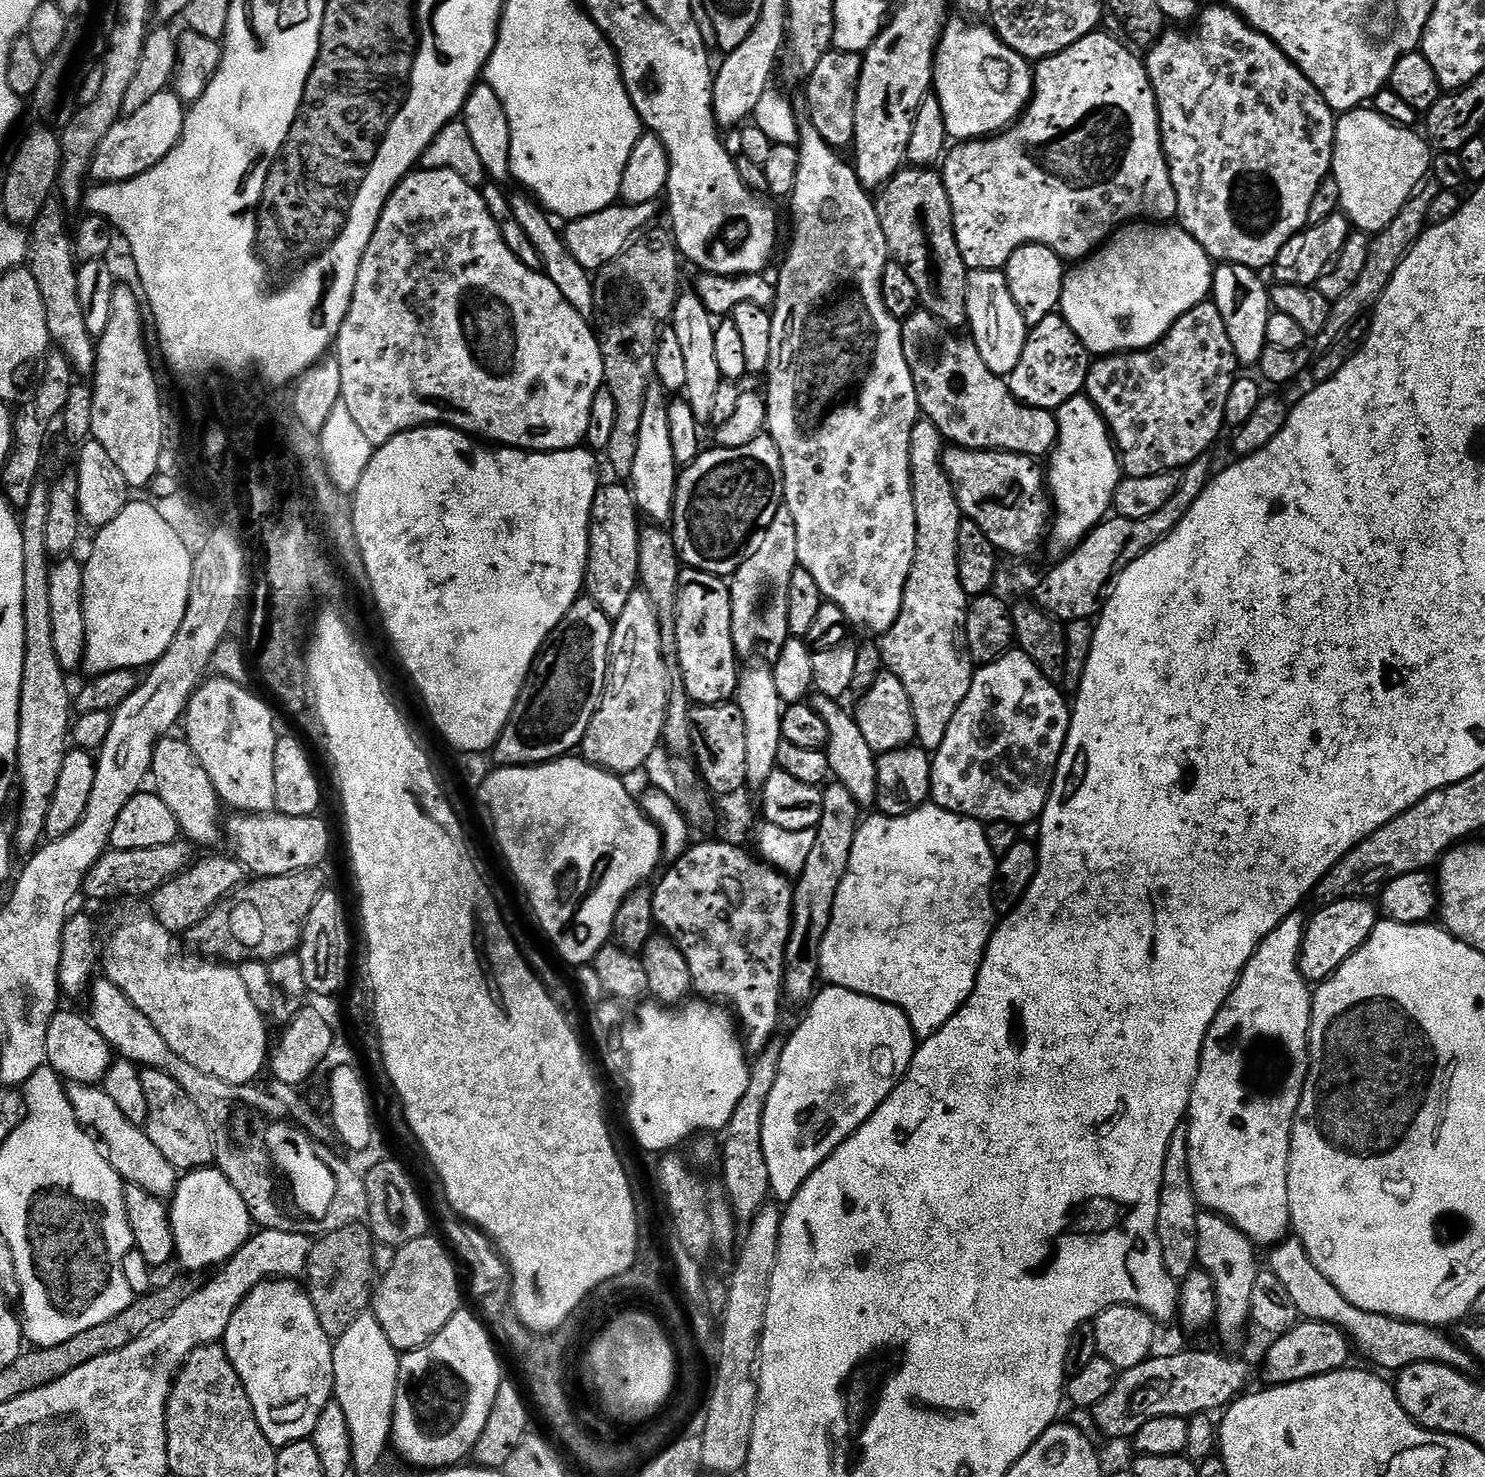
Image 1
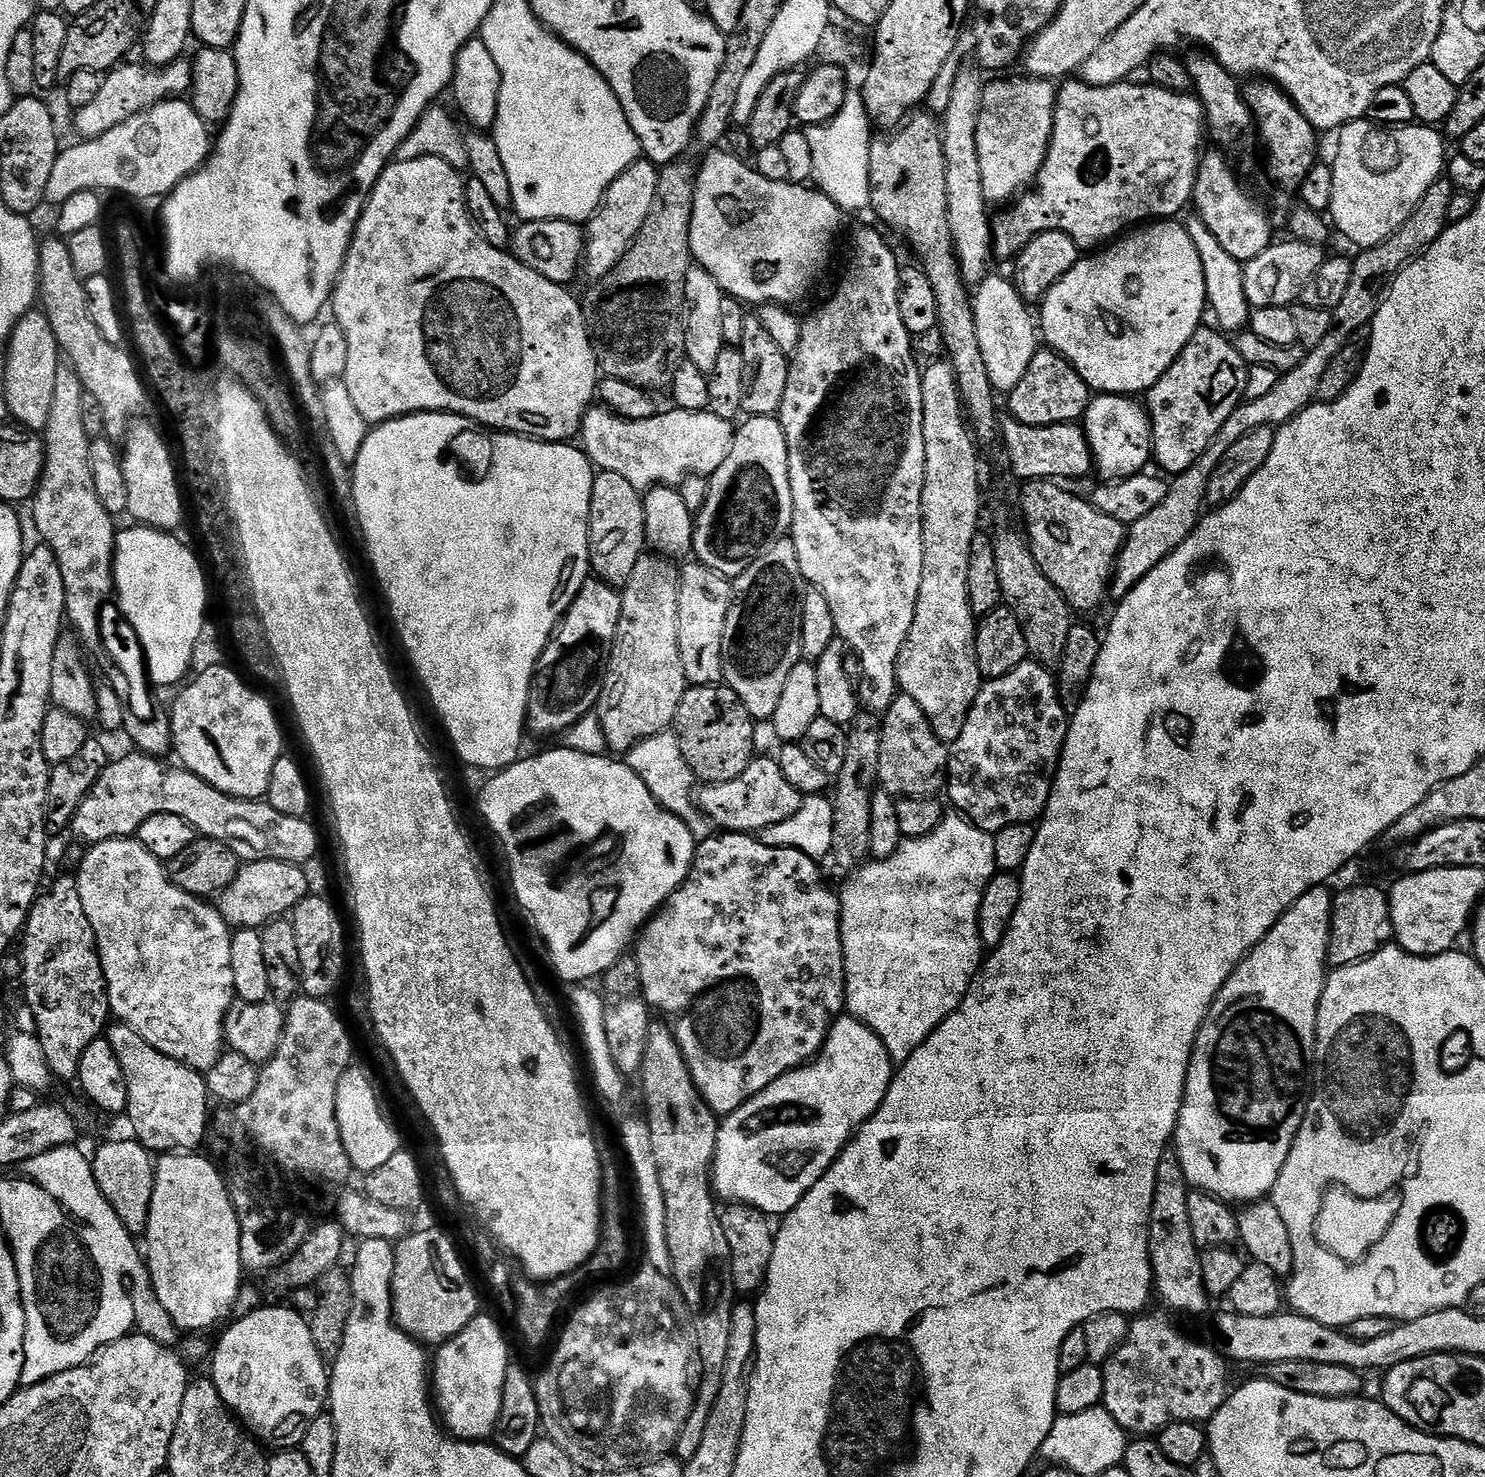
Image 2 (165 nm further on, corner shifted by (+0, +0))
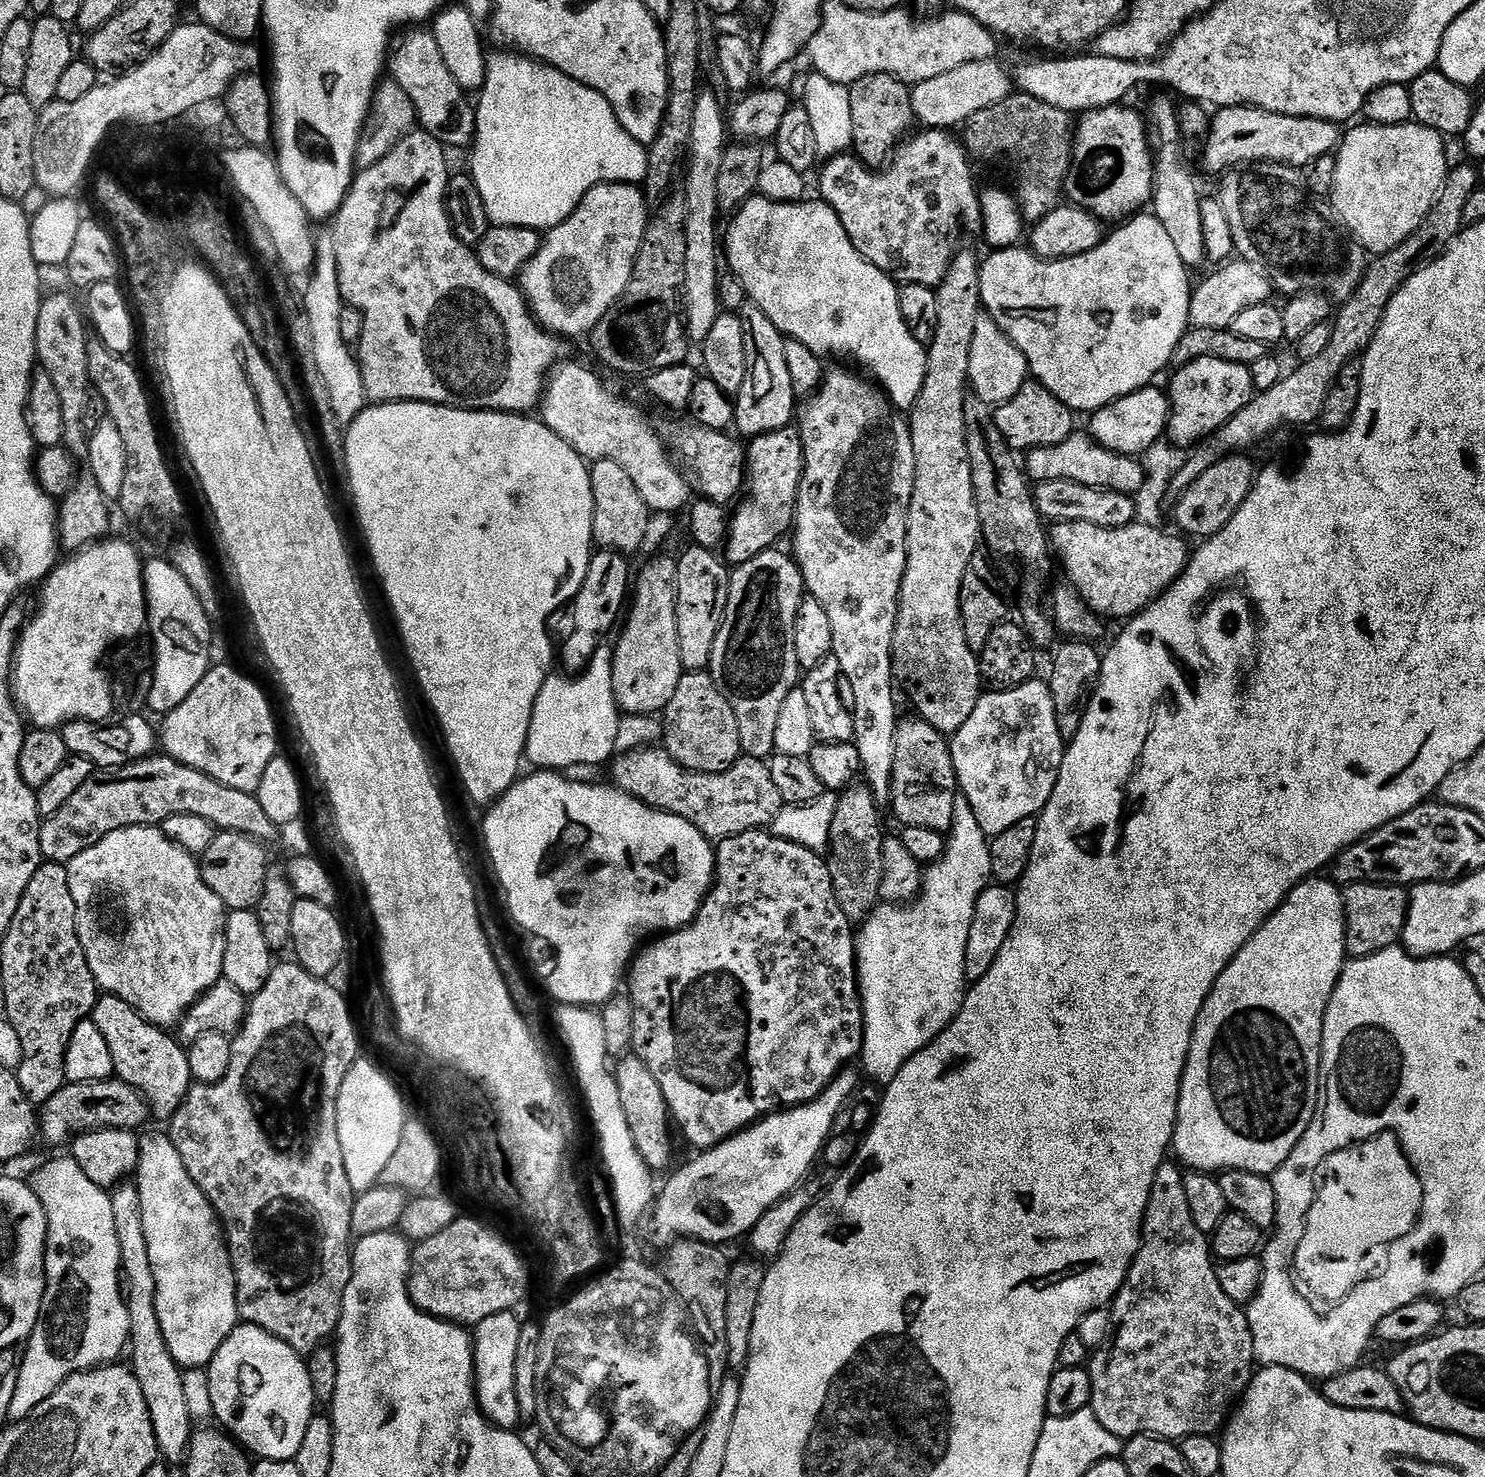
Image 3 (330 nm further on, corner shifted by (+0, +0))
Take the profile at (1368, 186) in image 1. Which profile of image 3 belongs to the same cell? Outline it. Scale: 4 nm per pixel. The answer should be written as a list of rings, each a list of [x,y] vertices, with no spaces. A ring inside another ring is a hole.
[[[1360,122],[1357,128],[1352,128],[1349,132],[1347,129],[1343,133],[1339,149],[1335,153],[1336,169],[1330,203],[1336,207],[1335,215],[1342,221],[1343,227],[1352,233],[1352,239],[1365,253],[1379,254],[1394,250],[1394,246],[1406,242],[1410,234],[1424,225],[1424,220],[1436,204],[1436,197],[1444,188],[1444,180],[1448,177],[1450,161],[1444,144],[1445,137],[1439,132],[1415,122],[1398,126]]]

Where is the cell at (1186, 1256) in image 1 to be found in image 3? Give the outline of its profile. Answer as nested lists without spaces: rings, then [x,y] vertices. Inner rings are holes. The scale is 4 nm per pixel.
[[[1165,1162],[1158,1166],[1154,1186],[1150,1186],[1140,1249],[1126,1282],[1110,1305],[1111,1337],[1104,1347],[1091,1353],[1087,1365],[1092,1383],[1090,1407],[1110,1434],[1121,1438],[1158,1436],[1161,1440],[1179,1442],[1194,1434],[1210,1436],[1225,1427],[1230,1409],[1252,1381],[1252,1364],[1255,1365],[1257,1359],[1248,1313],[1218,1286],[1216,1270],[1209,1237],[1194,1226],[1194,1214],[1190,1214],[1190,1202],[1186,1202],[1181,1165]]]

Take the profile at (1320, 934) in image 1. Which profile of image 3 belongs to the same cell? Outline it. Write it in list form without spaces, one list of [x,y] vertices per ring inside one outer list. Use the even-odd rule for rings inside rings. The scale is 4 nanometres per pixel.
[[[1350,884],[1343,889],[1344,946],[1349,957],[1378,954],[1401,943],[1406,914],[1408,892],[1398,884]]]

